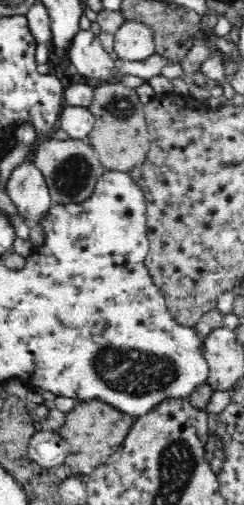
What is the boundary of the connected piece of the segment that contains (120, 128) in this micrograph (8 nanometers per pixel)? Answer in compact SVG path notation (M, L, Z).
M119 80L94 84L94 97L88 109L95 115L96 121L86 141L97 153L103 168L129 173L146 161L150 151L149 130L144 104L139 101L134 88L127 87Z

